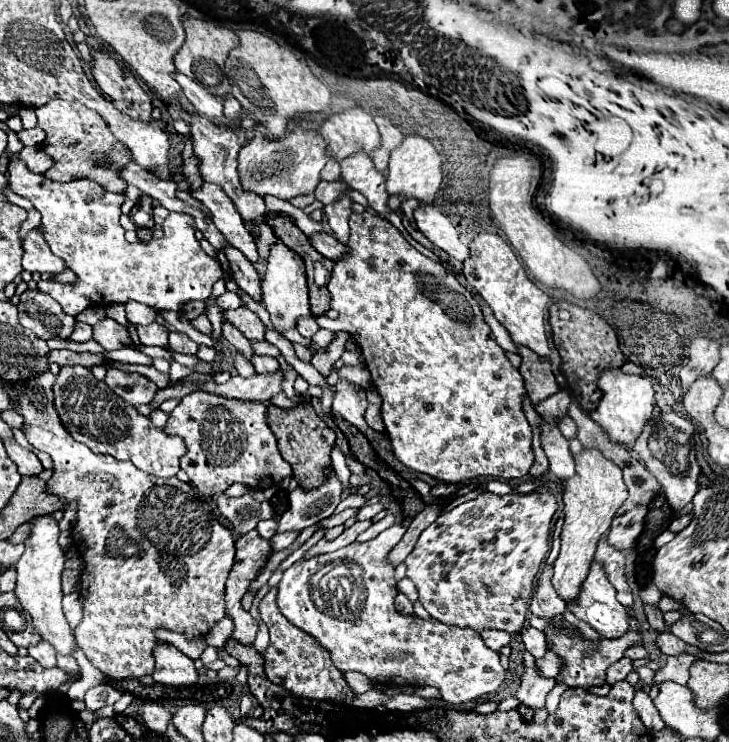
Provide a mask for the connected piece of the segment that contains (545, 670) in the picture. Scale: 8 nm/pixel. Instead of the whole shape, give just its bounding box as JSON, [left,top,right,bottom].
[536,639,562,677]

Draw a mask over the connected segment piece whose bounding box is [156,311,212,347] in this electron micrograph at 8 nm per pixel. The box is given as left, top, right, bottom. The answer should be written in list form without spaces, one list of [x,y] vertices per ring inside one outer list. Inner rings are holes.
[[[156,313],[156,321],[160,325],[166,325],[168,331],[180,331],[180,333],[186,333],[190,339],[194,339],[196,343],[200,345],[208,345],[212,347],[212,339],[206,335],[206,333],[200,333],[196,331],[196,327],[192,327],[192,323],[188,319],[184,319],[180,313]]]

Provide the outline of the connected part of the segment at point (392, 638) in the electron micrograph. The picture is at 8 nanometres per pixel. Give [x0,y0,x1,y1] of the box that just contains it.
[278,523,504,705]

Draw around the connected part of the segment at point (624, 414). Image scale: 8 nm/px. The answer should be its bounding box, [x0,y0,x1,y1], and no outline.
[588,369,654,449]

